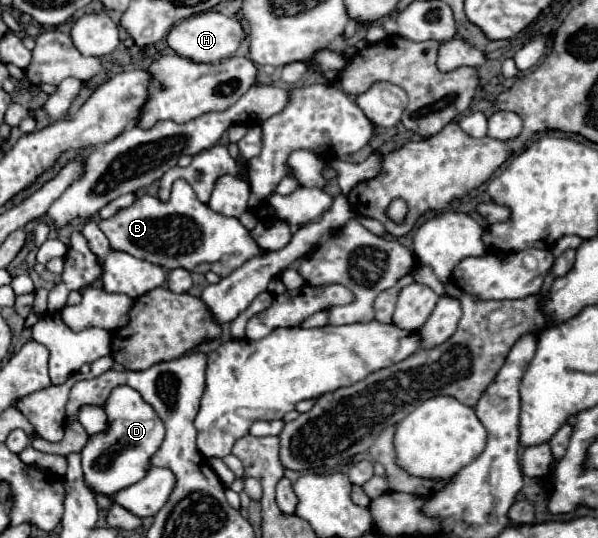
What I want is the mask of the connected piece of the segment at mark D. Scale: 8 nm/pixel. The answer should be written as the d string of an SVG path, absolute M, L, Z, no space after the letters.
M115 387L105 403L105 413L109 417L109 429L99 435L89 437L89 445L81 451L83 459L83 473L85 483L95 493L115 495L119 489L125 489L139 479L145 477L149 469L149 457L157 451L157 445L161 445L165 435L165 425L161 425L161 419L157 413L153 413L151 405L145 405L141 401L141 395L127 387Z

